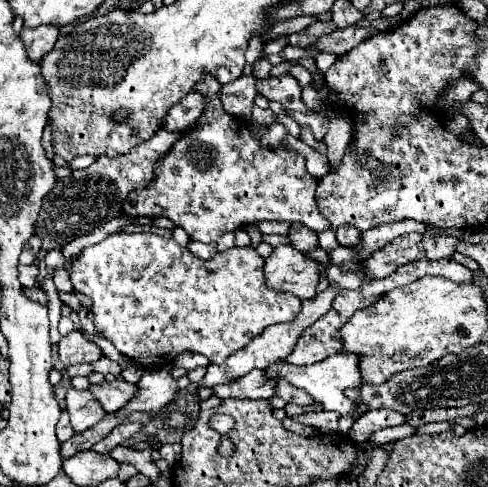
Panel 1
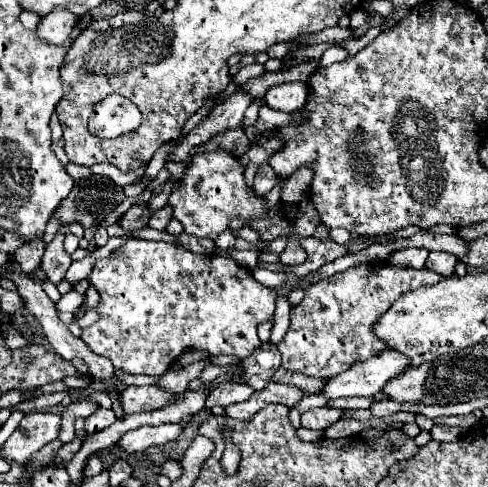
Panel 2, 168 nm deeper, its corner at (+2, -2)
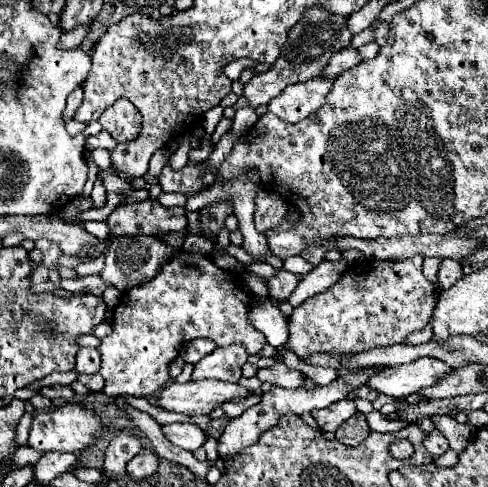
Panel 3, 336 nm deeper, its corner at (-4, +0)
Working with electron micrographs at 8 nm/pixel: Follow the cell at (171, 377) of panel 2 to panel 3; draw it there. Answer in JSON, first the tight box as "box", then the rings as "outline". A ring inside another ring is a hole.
{"box":[192,344,248,382],"outline":[[[242,344],[216,348],[212,354],[194,364],[192,380],[216,378],[224,382],[238,382],[242,378],[242,364],[248,360],[248,350]]]}

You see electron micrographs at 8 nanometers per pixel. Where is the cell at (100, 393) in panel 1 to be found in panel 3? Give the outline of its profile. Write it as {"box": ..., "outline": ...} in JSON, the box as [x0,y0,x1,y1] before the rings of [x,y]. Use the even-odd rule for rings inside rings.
{"box":[158,380,252,416],"outline":[[[200,380],[186,384],[172,382],[168,384],[168,388],[162,390],[162,396],[158,400],[164,410],[196,416],[196,414],[210,414],[224,402],[234,398],[248,398],[250,394],[252,392],[240,384],[228,384],[220,380]]]}

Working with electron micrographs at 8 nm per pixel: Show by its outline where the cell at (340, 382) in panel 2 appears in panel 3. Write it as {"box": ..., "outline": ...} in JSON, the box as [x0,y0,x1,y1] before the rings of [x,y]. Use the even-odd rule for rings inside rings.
{"box":[368,358,452,398],"outline":[[[420,358],[414,364],[382,368],[376,376],[372,376],[368,386],[392,398],[406,398],[420,392],[422,388],[438,384],[450,372],[452,368],[448,368],[448,364],[440,360]]]}

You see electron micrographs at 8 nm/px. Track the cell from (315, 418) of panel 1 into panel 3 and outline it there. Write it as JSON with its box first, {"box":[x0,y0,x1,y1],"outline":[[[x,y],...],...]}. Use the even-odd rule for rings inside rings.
{"box":[312,400,356,432],"outline":[[[340,400],[340,402],[336,402],[336,404],[328,406],[328,408],[312,412],[318,426],[322,430],[326,430],[326,432],[336,432],[338,426],[342,422],[346,422],[354,414],[356,414],[356,406],[354,406],[354,402],[348,402],[348,400]]]}

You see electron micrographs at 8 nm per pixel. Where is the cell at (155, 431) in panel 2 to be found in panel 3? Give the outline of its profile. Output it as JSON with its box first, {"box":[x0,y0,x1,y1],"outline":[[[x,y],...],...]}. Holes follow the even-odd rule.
{"box":[162,424,206,450],"outline":[[[168,424],[168,426],[162,426],[162,432],[164,436],[168,436],[168,440],[184,450],[196,450],[200,446],[204,446],[206,442],[206,434],[202,432],[202,428],[198,428],[196,424]]]}

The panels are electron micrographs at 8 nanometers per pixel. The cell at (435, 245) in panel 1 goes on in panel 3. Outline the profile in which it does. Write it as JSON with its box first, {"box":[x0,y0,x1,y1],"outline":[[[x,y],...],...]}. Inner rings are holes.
{"box":[438,258,464,290],"outline":[[[444,258],[442,260],[440,272],[438,272],[438,282],[440,282],[440,288],[442,290],[452,288],[462,276],[464,276],[462,274],[462,266],[456,260],[450,260],[450,258]]]}

